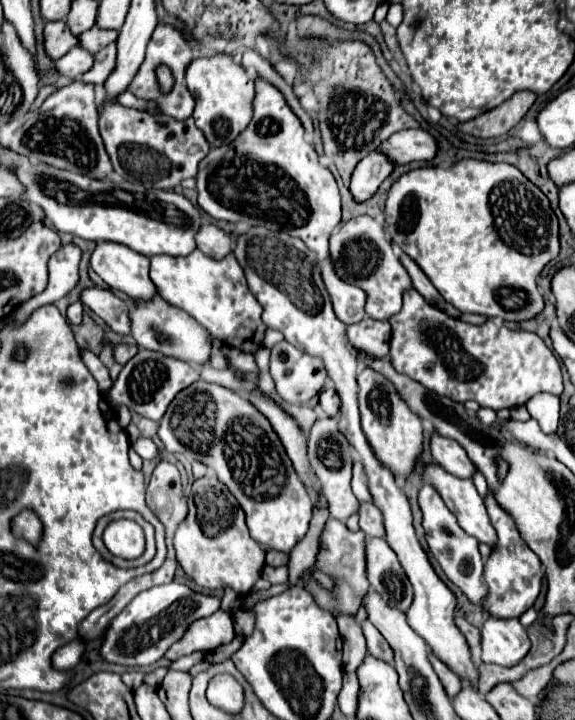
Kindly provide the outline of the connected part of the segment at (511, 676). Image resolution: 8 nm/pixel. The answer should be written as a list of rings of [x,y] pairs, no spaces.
[[[479,664],[479,684],[477,690],[481,696],[485,696],[497,682],[509,682],[517,680],[521,674],[515,674],[515,668],[501,668],[495,664]]]

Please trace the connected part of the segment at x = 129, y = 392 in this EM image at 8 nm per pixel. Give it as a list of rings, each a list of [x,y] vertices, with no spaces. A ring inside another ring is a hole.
[[[141,348],[137,352],[137,356],[133,356],[123,366],[119,378],[113,382],[113,388],[109,390],[109,398],[113,404],[123,404],[137,414],[159,422],[163,418],[167,406],[171,404],[171,400],[177,396],[177,392],[181,392],[181,388],[191,386],[195,380],[199,380],[199,372],[191,364],[187,364],[179,358],[171,358],[165,354]]]

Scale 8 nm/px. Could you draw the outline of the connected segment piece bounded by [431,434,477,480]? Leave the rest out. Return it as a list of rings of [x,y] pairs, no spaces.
[[[433,434],[431,436],[431,452],[433,452],[433,458],[439,462],[439,466],[457,478],[471,480],[477,472],[475,464],[469,460],[465,450],[455,440]]]

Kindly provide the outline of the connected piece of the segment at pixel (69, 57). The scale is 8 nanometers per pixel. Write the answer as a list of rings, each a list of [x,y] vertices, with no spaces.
[[[75,46],[71,48],[63,58],[59,58],[55,62],[57,70],[69,78],[69,80],[79,80],[79,76],[85,74],[85,70],[91,68],[91,62],[93,62],[93,54],[83,50],[81,46]]]

